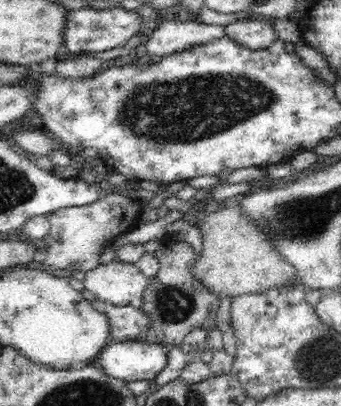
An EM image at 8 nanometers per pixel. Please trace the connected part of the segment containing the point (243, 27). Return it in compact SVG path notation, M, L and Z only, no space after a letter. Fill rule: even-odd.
M244 18L224 26L225 35L251 50L264 50L278 38L268 21Z

